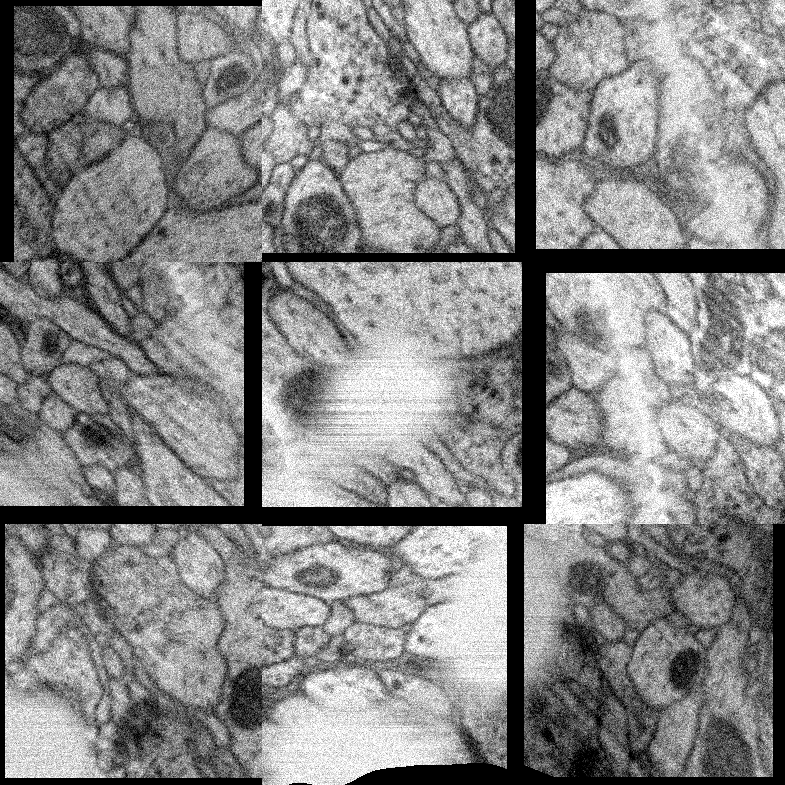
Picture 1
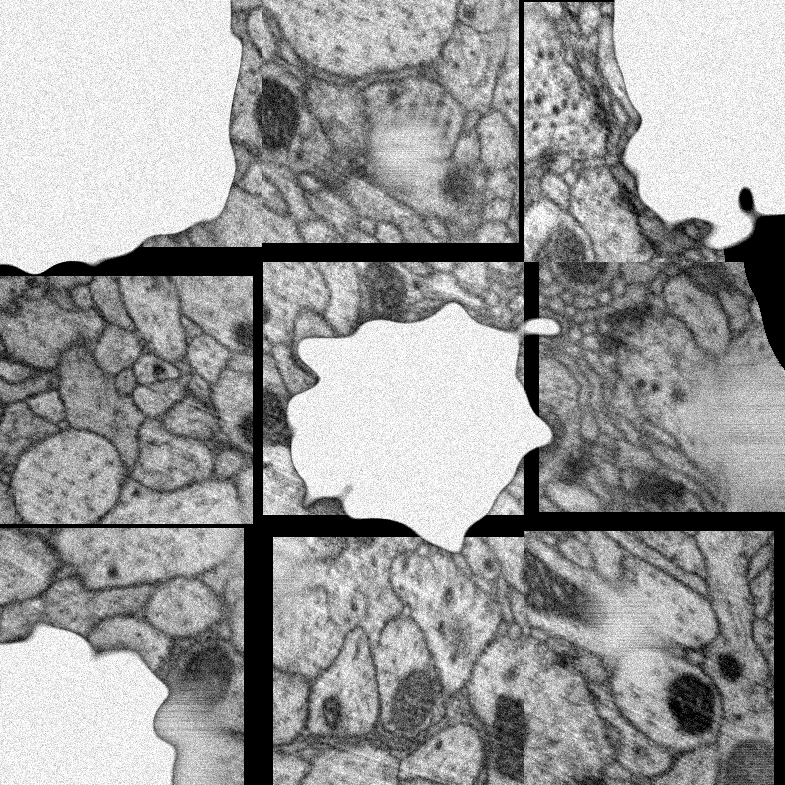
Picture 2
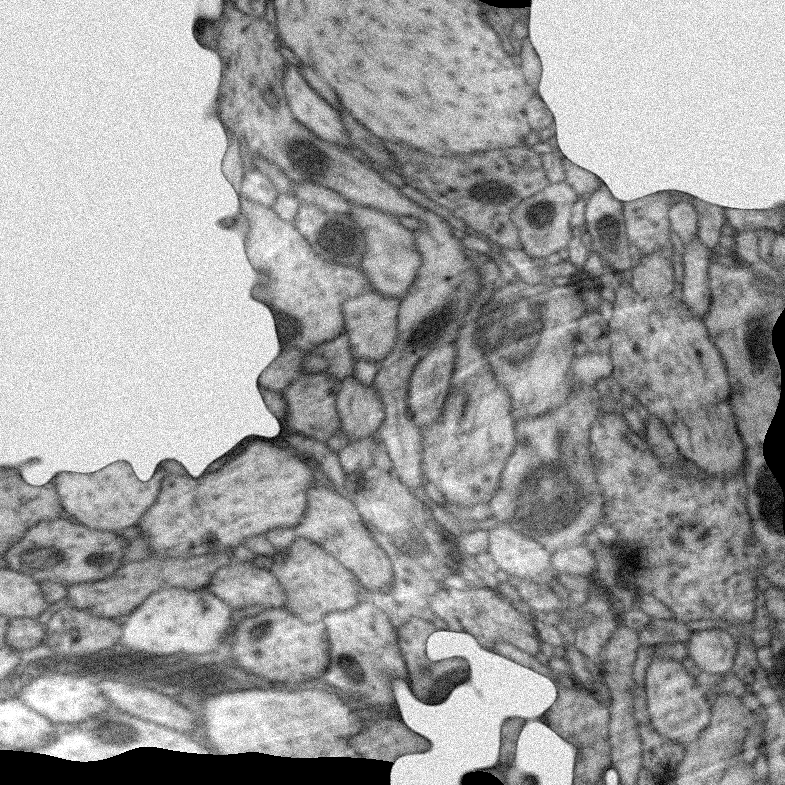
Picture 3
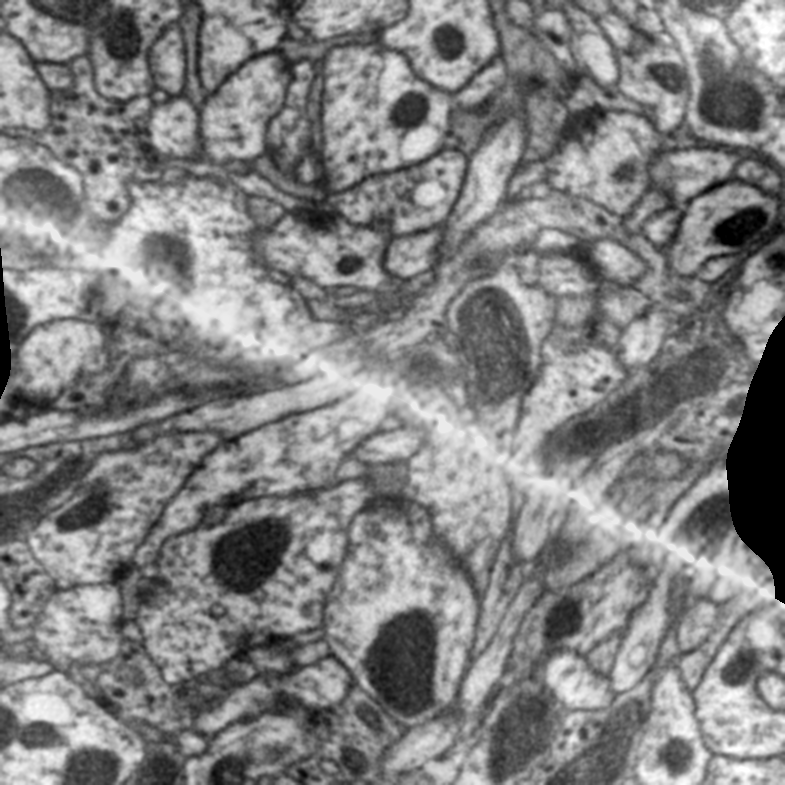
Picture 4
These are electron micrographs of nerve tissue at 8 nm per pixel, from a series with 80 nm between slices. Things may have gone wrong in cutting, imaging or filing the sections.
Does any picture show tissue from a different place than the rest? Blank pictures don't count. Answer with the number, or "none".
4

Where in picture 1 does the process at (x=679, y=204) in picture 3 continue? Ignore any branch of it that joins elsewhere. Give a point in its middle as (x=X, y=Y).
(x=435, y=197)

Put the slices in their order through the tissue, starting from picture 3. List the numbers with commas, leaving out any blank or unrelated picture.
3, 1, 2

